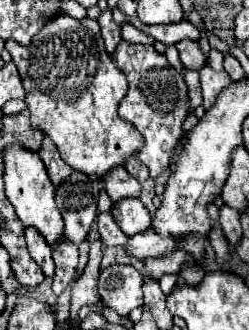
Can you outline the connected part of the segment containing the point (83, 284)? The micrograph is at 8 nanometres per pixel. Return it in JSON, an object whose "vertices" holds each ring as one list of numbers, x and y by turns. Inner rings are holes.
{"vertices":[[94,240,90,246,90,260,84,268,84,274,76,280,72,288,72,312,78,312,84,304,96,304,100,300,96,292,96,276,102,260,102,240]]}

